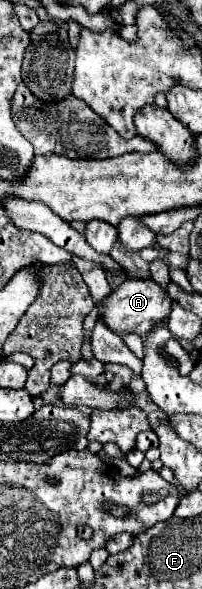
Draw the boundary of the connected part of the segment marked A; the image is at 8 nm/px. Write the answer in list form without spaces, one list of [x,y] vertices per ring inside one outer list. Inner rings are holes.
[[[127,279],[107,297],[107,301],[103,305],[105,307],[103,307],[101,317],[103,317],[105,325],[111,327],[117,335],[133,331],[133,333],[139,333],[141,337],[145,337],[153,327],[157,327],[157,323],[161,323],[165,317],[169,317],[173,299],[153,279]]]

